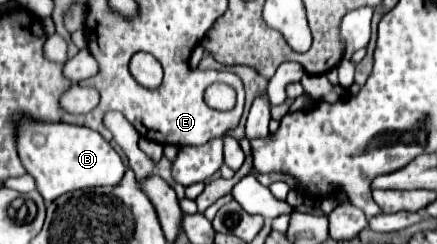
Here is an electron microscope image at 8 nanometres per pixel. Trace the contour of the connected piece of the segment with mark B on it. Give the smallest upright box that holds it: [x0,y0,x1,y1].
[16,118,126,202]

